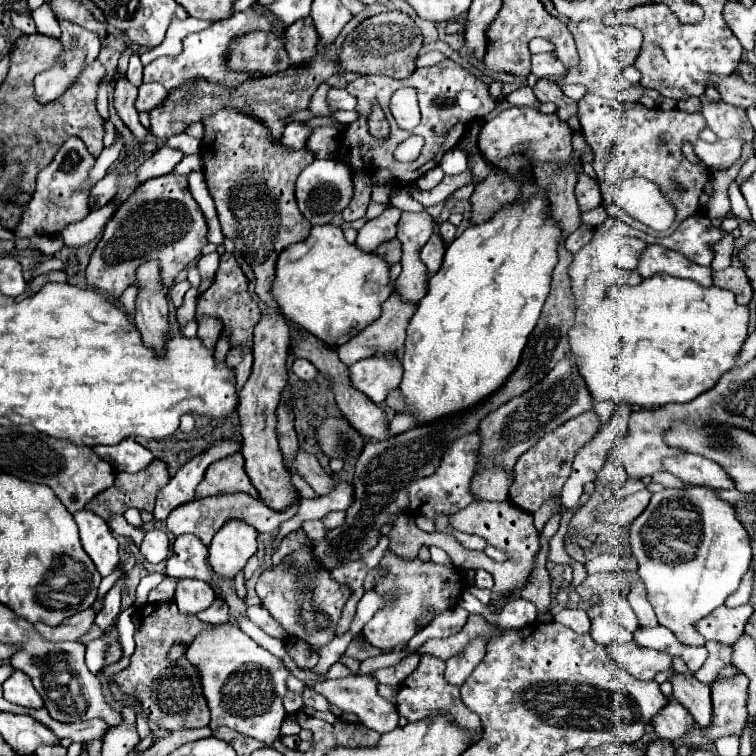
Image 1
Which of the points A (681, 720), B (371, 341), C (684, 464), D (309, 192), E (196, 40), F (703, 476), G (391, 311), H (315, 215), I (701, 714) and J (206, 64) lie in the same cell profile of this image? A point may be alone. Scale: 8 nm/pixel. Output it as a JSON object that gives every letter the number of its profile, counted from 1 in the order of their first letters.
{"A":1,"B":2,"C":3,"D":4,"E":5,"F":3,"G":2,"H":4,"I":6,"J":5}

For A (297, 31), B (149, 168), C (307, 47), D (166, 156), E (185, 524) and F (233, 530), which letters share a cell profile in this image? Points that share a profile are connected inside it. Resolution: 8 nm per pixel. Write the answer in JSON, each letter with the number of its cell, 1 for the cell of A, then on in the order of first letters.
{"A":1,"B":2,"C":1,"D":2,"E":3,"F":4}

